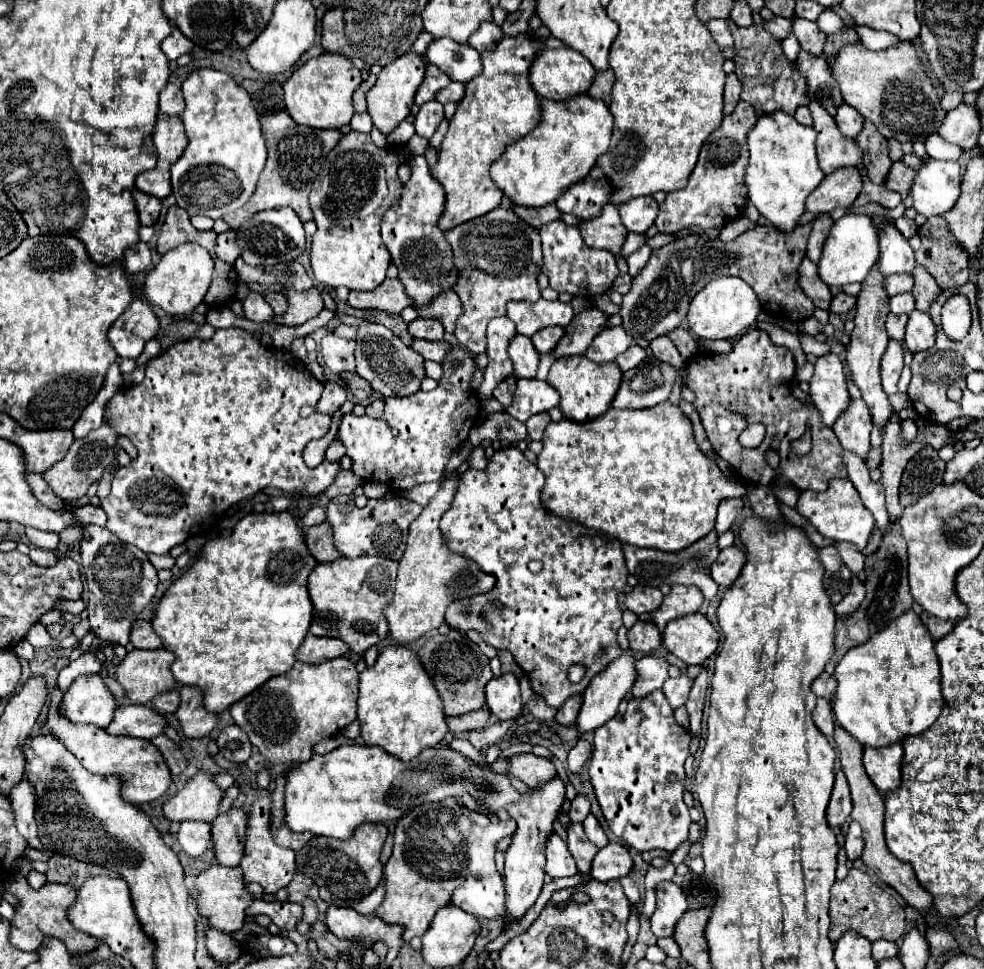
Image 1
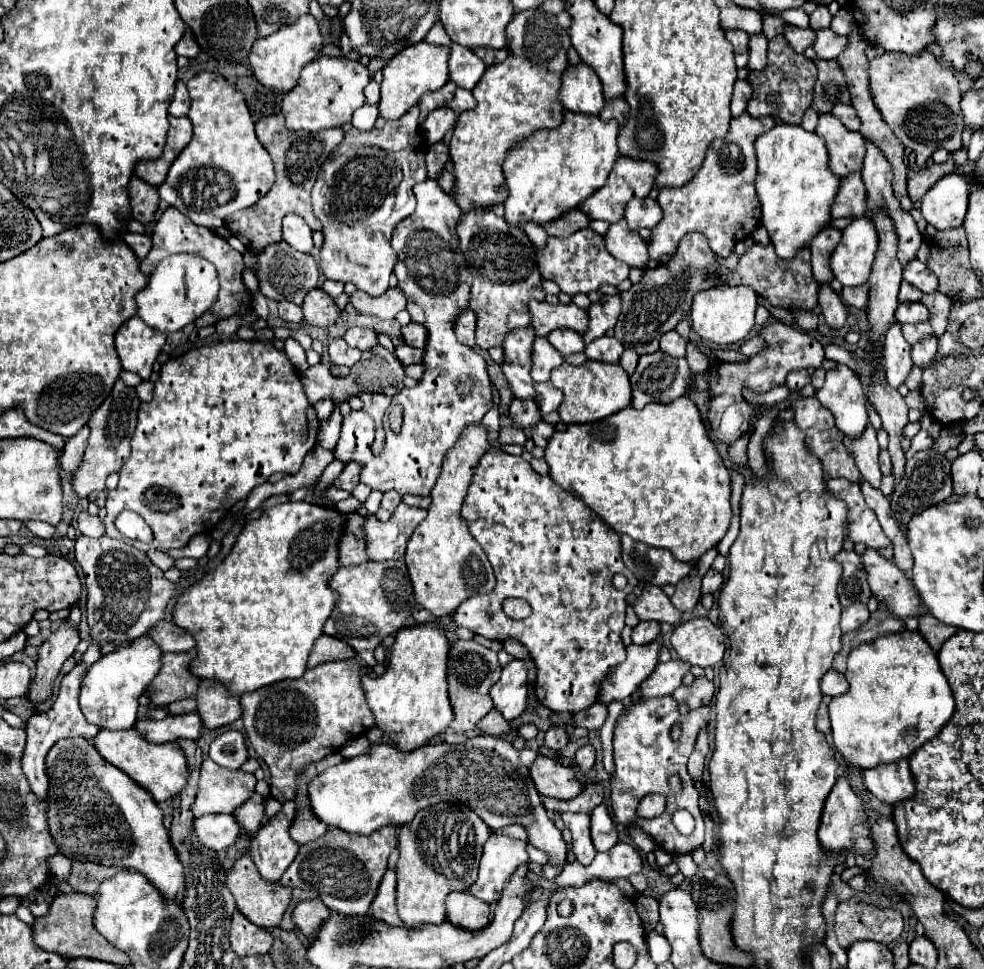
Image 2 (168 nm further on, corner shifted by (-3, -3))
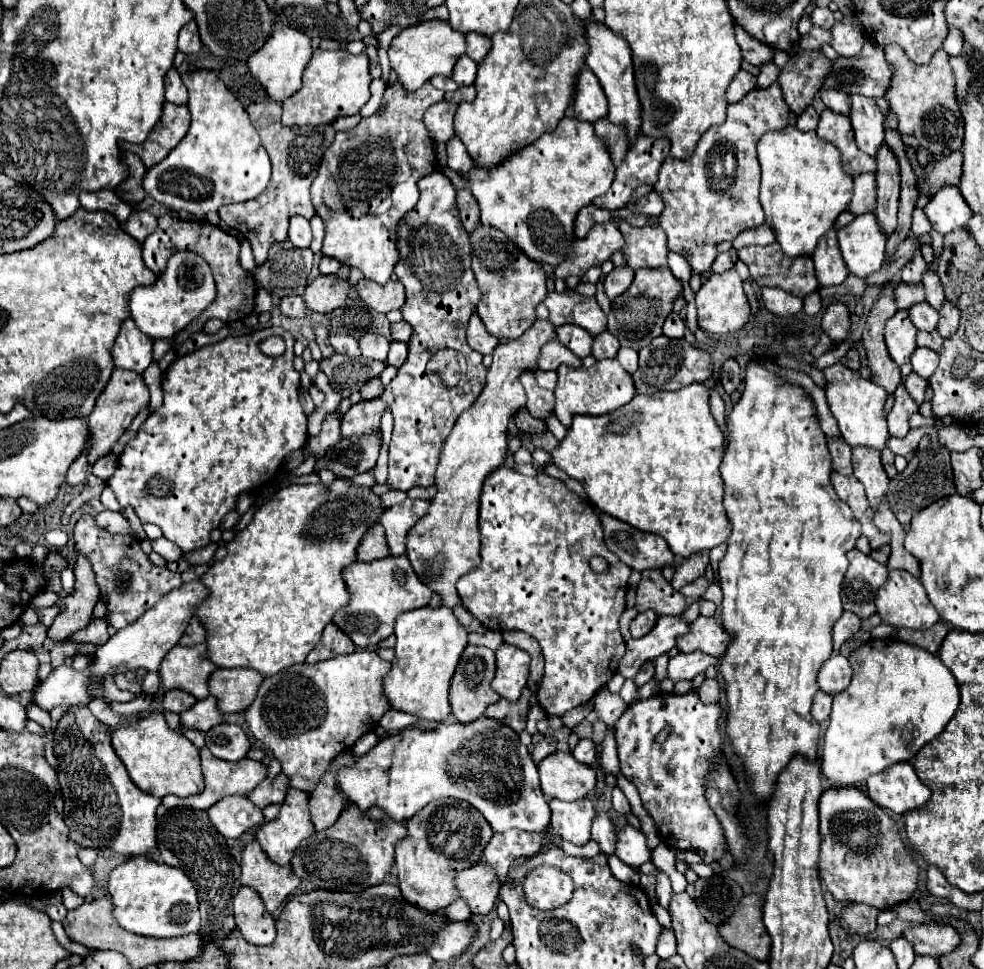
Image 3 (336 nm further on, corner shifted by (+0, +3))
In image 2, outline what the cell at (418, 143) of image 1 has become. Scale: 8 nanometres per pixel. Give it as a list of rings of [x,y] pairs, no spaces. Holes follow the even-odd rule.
[[[446,82],[440,90],[424,94],[422,100],[420,100],[420,110],[422,110],[422,114],[420,114],[419,124],[421,125],[424,122],[424,118],[428,116],[428,112],[432,112],[434,108],[440,108],[440,106],[444,106],[446,102],[450,102],[454,92],[456,92],[456,84],[454,84],[454,82]]]

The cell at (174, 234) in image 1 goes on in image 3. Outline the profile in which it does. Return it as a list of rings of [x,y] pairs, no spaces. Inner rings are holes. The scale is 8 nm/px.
[[[165,212],[159,216],[155,232],[143,242],[143,262],[147,268],[151,268],[155,274],[159,274],[161,266],[173,254],[173,250],[189,250],[189,252],[199,254],[211,266],[215,282],[217,282],[217,298],[213,300],[213,304],[209,308],[205,308],[205,312],[197,320],[193,320],[185,328],[185,334],[203,330],[205,322],[211,318],[219,318],[223,322],[233,322],[233,320],[243,320],[245,316],[249,316],[253,312],[257,284],[255,284],[253,276],[239,266],[239,240],[235,236],[223,232],[221,228],[209,224],[207,220],[187,222],[187,220],[179,220],[171,212]]]

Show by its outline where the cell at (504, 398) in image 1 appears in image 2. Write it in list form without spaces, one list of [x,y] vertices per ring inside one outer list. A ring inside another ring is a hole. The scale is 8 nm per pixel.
[[[514,398],[510,406],[510,418],[522,430],[530,430],[532,426],[536,426],[536,422],[542,420],[540,408],[534,400],[518,400],[518,398]]]

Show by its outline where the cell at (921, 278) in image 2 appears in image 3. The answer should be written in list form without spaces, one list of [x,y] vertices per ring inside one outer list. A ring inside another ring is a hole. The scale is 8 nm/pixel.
[[[927,270],[927,272],[923,274],[921,284],[923,284],[923,288],[925,288],[927,302],[929,302],[935,310],[939,310],[941,304],[943,304],[943,300],[945,300],[945,296],[943,296],[943,286],[941,286],[941,280],[939,280],[937,272]]]

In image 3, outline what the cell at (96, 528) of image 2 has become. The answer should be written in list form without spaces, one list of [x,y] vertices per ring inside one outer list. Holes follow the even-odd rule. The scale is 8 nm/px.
[[[103,510],[99,512],[97,516],[93,516],[97,520],[97,526],[111,532],[111,534],[133,534],[127,518],[119,512],[109,512],[109,510]]]

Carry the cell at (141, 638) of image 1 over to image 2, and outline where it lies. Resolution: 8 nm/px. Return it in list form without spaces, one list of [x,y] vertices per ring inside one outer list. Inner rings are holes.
[[[160,622],[150,630],[150,636],[156,640],[156,644],[164,650],[164,652],[188,652],[192,650],[194,638],[192,634],[188,634],[188,630],[176,626],[174,622]]]

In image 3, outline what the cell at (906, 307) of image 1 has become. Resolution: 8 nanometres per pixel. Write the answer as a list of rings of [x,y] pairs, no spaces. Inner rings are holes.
[[[921,302],[921,304],[913,304],[909,308],[909,318],[919,330],[935,330],[939,314],[935,308],[929,308],[927,302]]]

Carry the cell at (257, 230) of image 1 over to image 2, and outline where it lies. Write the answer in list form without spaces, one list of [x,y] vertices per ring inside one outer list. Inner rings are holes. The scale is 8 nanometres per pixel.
[[[288,214],[284,218],[282,236],[294,250],[300,250],[300,252],[312,250],[312,230],[298,214]]]

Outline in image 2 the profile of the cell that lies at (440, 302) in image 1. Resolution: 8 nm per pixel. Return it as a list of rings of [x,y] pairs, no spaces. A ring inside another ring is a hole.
[[[464,310],[464,312],[460,314],[460,318],[456,320],[454,330],[456,330],[456,338],[458,338],[462,344],[466,344],[466,346],[470,346],[470,348],[476,348],[476,342],[474,342],[476,314],[474,314],[472,310]]]

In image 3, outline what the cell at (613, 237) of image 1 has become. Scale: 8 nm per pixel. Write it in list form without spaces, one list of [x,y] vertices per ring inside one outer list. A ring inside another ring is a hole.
[[[625,220],[617,222],[617,226],[625,240],[631,234],[631,254],[625,254],[629,268],[639,270],[639,268],[665,266],[667,246],[665,246],[665,234],[659,228],[653,226],[635,228]]]

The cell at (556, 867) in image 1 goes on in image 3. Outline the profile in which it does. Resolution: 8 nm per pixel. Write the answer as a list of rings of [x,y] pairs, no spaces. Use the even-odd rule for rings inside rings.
[[[485,716],[473,724],[439,724],[435,730],[405,728],[397,734],[389,734],[353,766],[339,768],[335,776],[335,788],[345,802],[357,806],[361,814],[377,806],[395,822],[405,822],[409,816],[417,814],[425,804],[437,798],[459,798],[469,802],[485,816],[495,832],[505,832],[507,826],[515,826],[519,830],[543,834],[549,830],[551,822],[551,808],[539,788],[537,766],[527,748],[519,742],[517,732]]]

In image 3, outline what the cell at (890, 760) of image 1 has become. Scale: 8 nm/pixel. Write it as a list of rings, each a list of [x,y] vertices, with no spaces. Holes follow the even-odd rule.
[[[911,762],[893,764],[885,772],[873,774],[867,780],[869,798],[895,814],[905,814],[909,810],[921,808],[929,800],[929,788],[919,780]]]

